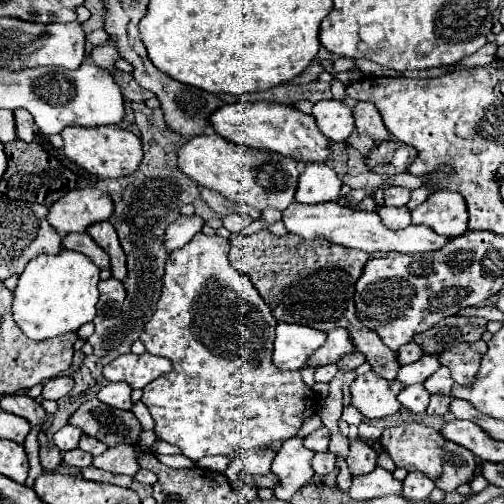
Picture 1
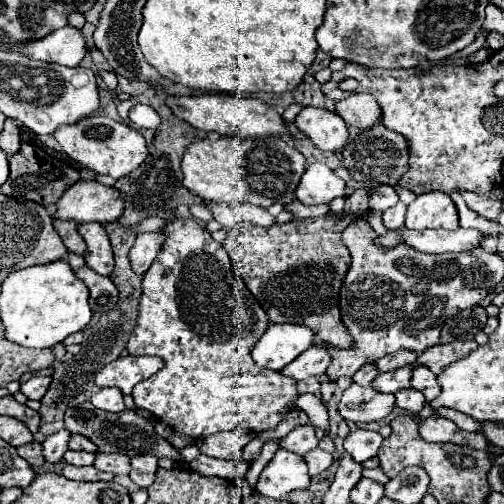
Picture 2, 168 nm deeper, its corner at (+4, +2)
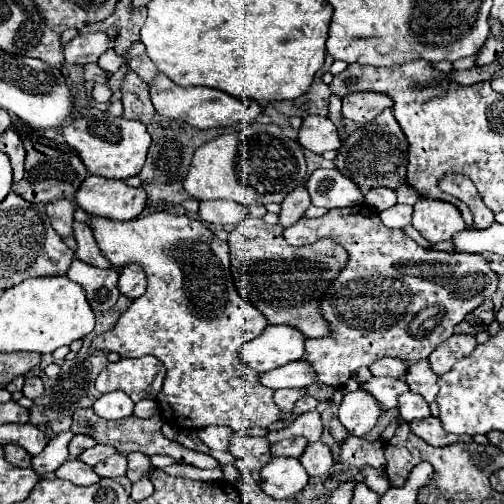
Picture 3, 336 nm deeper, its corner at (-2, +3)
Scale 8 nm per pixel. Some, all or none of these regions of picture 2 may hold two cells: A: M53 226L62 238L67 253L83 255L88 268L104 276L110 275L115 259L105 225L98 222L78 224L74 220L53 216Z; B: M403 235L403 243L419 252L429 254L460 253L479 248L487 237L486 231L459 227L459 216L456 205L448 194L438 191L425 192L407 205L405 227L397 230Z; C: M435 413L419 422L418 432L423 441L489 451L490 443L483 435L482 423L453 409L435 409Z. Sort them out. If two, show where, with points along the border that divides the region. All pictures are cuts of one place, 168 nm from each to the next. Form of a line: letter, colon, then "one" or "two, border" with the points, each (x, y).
A: two, border (79, 224), (76, 227), (77, 232), (85, 244), (83, 255)
B: two, border (405, 227), (418, 230), (427, 228), (445, 228), (450, 230), (459, 227)
C: two, border (435, 414), (449, 419), (460, 429), (467, 432), (482, 433)

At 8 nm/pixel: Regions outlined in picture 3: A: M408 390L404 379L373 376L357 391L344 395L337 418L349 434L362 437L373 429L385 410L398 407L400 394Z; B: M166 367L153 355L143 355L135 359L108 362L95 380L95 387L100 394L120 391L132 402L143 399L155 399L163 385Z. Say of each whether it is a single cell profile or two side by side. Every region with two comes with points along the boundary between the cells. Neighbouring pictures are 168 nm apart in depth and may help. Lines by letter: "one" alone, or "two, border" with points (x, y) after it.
A: two, border (360, 388), (366, 391), (385, 409)
B: one

